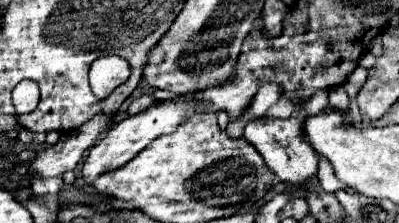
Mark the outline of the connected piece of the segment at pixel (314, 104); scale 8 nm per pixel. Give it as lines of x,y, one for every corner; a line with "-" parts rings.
320,90
314,92
304,104
302,108
290,116
290,118
254,118
244,126
244,138
254,144
254,148
264,156
264,162
268,164
268,168
272,168
272,172
276,174
278,180
288,182
292,186
304,184
308,182
308,178
312,178
318,170
318,154
314,152
314,148
304,140
304,120
312,114
320,114
328,108
328,90

